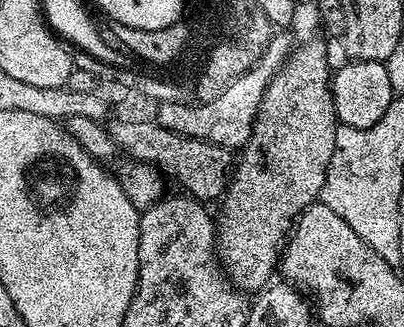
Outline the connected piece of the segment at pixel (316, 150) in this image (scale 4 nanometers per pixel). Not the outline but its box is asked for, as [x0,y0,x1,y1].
[216,37,340,292]

